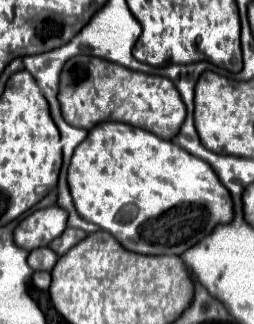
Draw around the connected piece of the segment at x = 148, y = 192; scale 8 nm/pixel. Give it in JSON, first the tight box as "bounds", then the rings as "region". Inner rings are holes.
{"bounds":[68,122,234,254],"region":[[[100,122],[88,132],[88,140],[78,144],[68,166],[68,186],[74,206],[84,220],[110,232],[126,250],[138,254],[182,254],[212,232],[216,224],[230,222],[234,216],[230,192],[220,184],[210,164],[170,140],[166,142],[144,128],[124,122]]]}

